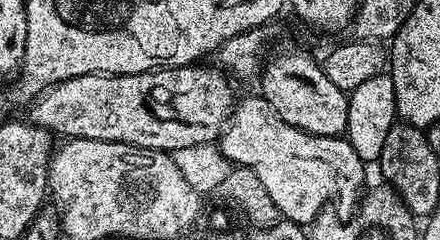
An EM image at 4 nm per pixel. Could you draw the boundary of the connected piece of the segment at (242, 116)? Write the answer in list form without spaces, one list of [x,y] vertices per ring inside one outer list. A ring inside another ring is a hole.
[[[260,96],[245,98],[236,103],[231,115],[231,121],[224,127],[219,138],[219,147],[222,153],[233,164],[251,168],[255,176],[259,176],[259,184],[267,188],[267,196],[275,200],[278,215],[282,219],[298,224],[311,224],[317,219],[318,214],[326,209],[328,198],[336,196],[340,190],[348,186],[357,186],[365,178],[366,163],[351,148],[348,138],[338,136],[336,138],[324,138],[303,132],[291,124],[287,124],[267,104],[267,100]]]

